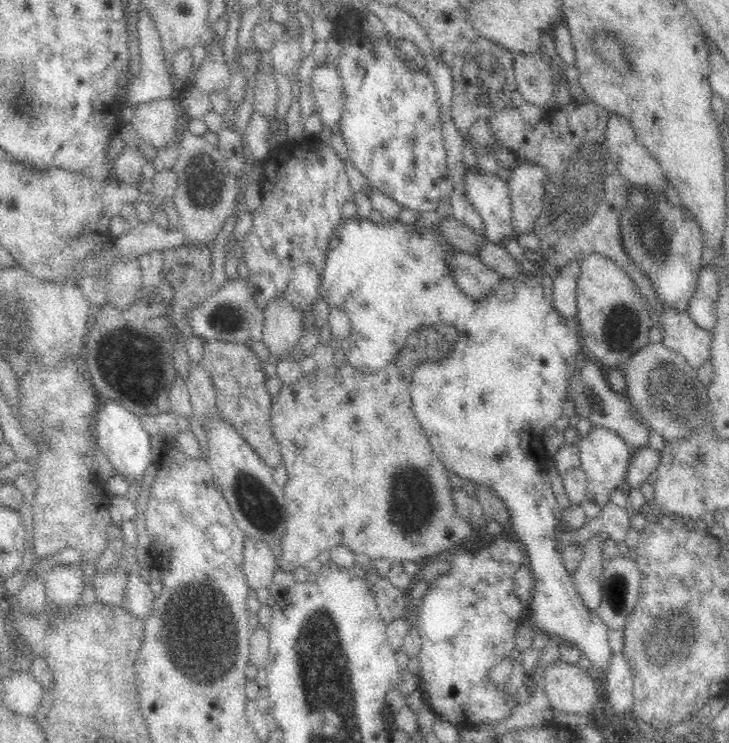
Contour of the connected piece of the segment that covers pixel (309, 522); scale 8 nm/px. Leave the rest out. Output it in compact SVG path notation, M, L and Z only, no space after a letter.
M444 324L438 326L424 327L416 330L408 340L406 348L402 350L402 354L390 364L386 369L378 374L360 374L352 369L347 363L342 367L330 368L330 370L318 370L308 376L300 377L297 382L282 388L277 397L272 398L270 414L270 433L280 449L281 464L285 467L287 473L287 483L283 488L283 497L285 498L285 507L287 512L286 534L281 540L280 555L277 558L278 568L284 572L291 573L297 568L305 567L312 559L316 559L320 552L330 550L332 547L342 544L347 546L360 559L365 561L386 560L391 563L404 560L419 561L423 558L437 559L446 553L462 548L466 542L470 541L470 537L477 528L466 522L461 514L458 514L454 501L452 500L452 486L448 482L448 470L444 465L438 462L438 456L430 448L428 439L417 421L415 414L411 408L410 388L411 375L413 369L426 360L440 360L444 358L450 350L454 349L458 339L458 332L452 327Z

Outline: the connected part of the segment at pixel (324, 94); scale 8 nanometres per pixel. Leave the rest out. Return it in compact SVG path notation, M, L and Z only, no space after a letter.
M318 63L308 86L313 112L318 116L322 130L326 127L331 134L335 134L332 128L338 124L342 112L342 83L335 64L324 67Z

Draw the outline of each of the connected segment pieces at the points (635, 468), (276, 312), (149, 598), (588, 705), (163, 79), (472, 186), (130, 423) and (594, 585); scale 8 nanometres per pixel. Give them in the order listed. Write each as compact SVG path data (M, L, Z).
M648 445L634 450L627 469L624 488L626 490L638 489L640 484L651 482L653 473L656 473L658 469L659 460L658 451L648 447Z
M274 299L263 312L260 342L268 348L268 362L277 365L292 357L292 350L303 334L303 314L286 299Z
M138 572L126 574L126 590L122 598L122 606L136 618L146 619L150 614L156 596L148 586L148 581L138 575Z
M562 660L546 667L542 679L542 690L557 715L590 716L597 703L603 699L603 691L597 681L590 679L588 672Z
M140 9L138 12L137 29L139 34L140 70L138 76L132 80L132 84L129 86L128 98L124 104L135 107L143 102L152 102L154 100L172 99L179 101L182 88L172 77L170 65L164 58L160 37L158 37L158 33L154 29L154 23L152 23L150 14L146 12L146 9Z
M464 168L466 199L484 223L484 236L492 242L512 238L512 209L507 181L494 173Z
M116 402L100 403L95 414L94 435L96 447L102 451L108 463L118 474L128 482L137 484L140 487L144 480L146 470L153 461L151 455L151 437L146 433L140 419L141 416L130 413L125 407L119 406Z
M596 535L589 538L583 545L585 553L573 572L574 588L582 599L582 604L590 612L596 612L601 603L600 568L602 568L602 555L600 546L604 536Z

